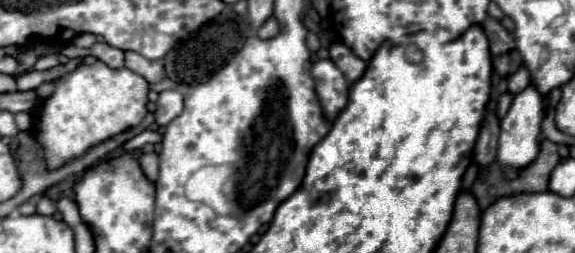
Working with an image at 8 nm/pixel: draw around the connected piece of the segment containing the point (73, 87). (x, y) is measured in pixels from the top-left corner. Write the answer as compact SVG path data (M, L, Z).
M102 61L92 65L82 63L74 71L58 75L52 83L56 85L54 93L34 113L34 137L48 171L56 171L72 159L82 157L90 147L136 127L148 113L148 81L126 67L112 69Z

